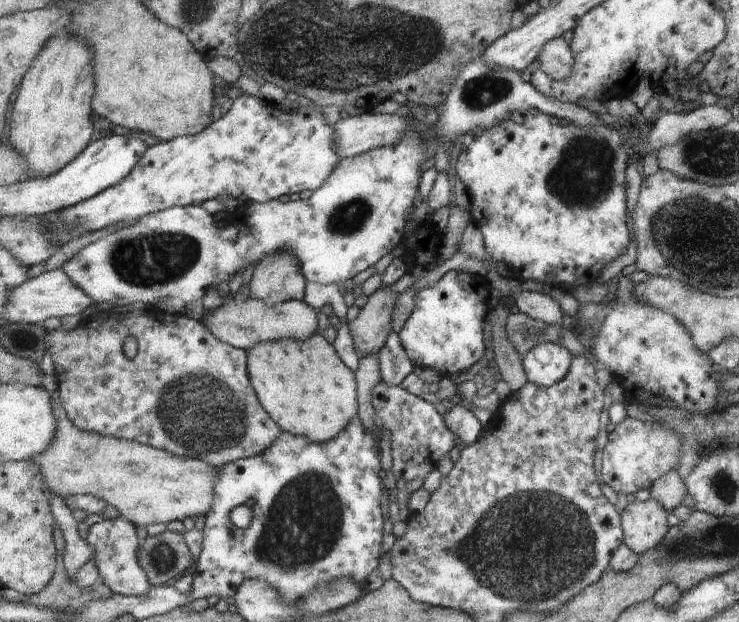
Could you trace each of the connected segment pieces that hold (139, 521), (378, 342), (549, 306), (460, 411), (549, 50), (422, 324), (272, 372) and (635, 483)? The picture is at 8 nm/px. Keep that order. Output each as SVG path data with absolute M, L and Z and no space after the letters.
M54 394L56 414L59 422L53 445L45 452L36 455L32 460L37 462L45 474L46 482L51 489L64 499L70 495L94 495L107 500L120 510L122 516L136 526L162 524L172 520L193 519L207 513L214 498L215 480L219 469L214 469L200 459L189 459L170 454L167 450L142 444L130 439L119 439L96 431L87 431L79 427L68 414L63 405L62 395Z
M391 285L380 287L371 294L357 318L350 324L353 344L358 348L358 357L377 353L388 340L392 330L392 311L398 294Z
M518 286L512 291L511 297L513 297L512 304L515 304L526 316L548 324L562 324L565 314L560 305L548 295L537 291L527 291Z
M466 402L455 405L445 412L443 421L464 444L471 445L482 433L483 424L472 413Z
M554 37L547 40L538 53L539 74L550 79L564 80L574 68L570 45L563 37Z
M450 270L414 296L415 306L399 332L399 341L414 366L438 370L444 377L468 370L484 354L484 318L491 286L479 275Z
M319 332L303 341L259 342L247 351L247 369L259 401L280 422L282 432L292 430L316 443L328 442L338 437L358 413L357 378Z
M627 416L622 419L614 428L614 431L609 433L609 439L605 447L601 450L598 459L600 472L604 477L606 484L610 485L617 492L624 494L634 494L642 488L651 488L654 482L660 477L668 474L672 469L679 470L679 455L683 445L683 438L676 434L676 431L667 427L657 426L659 420L650 423L643 422Z

